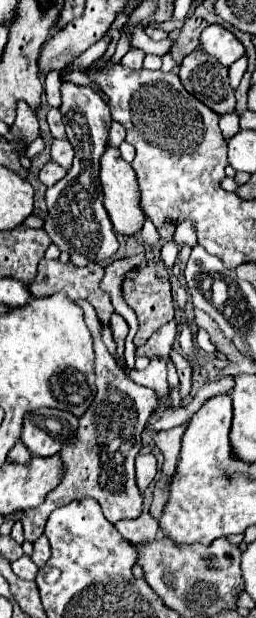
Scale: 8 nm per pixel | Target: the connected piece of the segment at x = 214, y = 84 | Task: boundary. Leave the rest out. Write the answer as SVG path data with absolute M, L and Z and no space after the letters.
M201 50L191 52L179 66L181 84L189 94L209 106L215 114L235 112L235 96L227 80L227 68L219 62L211 62Z

